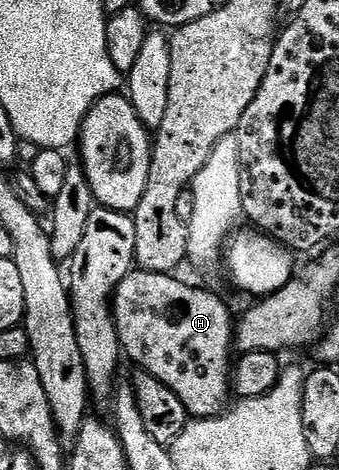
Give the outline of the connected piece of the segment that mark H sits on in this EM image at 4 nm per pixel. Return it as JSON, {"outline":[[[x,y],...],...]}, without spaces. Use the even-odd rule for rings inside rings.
{"outline":[[[133,270],[130,274],[127,275],[125,279],[122,280],[122,282],[119,283],[117,286],[117,290],[115,291],[114,297],[113,297],[113,311],[115,313],[115,328],[119,331],[119,343],[121,345],[122,351],[125,353],[126,359],[127,356],[129,359],[132,360],[133,363],[139,364],[135,365],[138,366],[142,371],[148,372],[149,374],[153,374],[153,378],[157,378],[161,382],[165,382],[165,386],[169,386],[169,390],[173,390],[173,394],[177,394],[177,398],[181,398],[181,402],[185,406],[185,410],[187,411],[188,417],[191,418],[206,418],[209,416],[218,416],[220,413],[224,411],[228,407],[227,404],[227,392],[229,396],[229,377],[232,375],[233,372],[233,355],[231,356],[231,348],[233,352],[233,341],[235,338],[235,329],[236,325],[233,323],[233,316],[231,320],[231,312],[229,309],[227,309],[227,304],[225,301],[222,300],[219,296],[214,296],[211,292],[206,292],[203,288],[194,288],[191,284],[186,284],[183,280],[178,280],[178,275],[175,274],[168,274],[166,272],[144,272],[142,270]]]}

